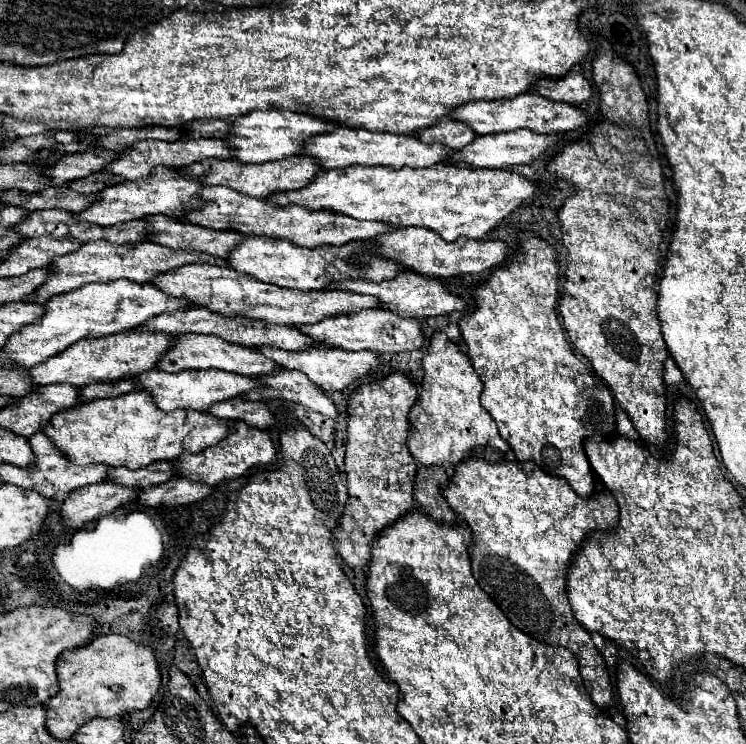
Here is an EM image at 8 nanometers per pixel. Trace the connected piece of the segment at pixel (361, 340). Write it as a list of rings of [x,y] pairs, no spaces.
[[[358,310],[352,314],[338,314],[334,318],[324,318],[312,326],[298,326],[298,330],[310,336],[316,344],[342,350],[372,350],[372,352],[406,352],[416,350],[424,342],[422,326],[416,318],[400,318],[384,310]]]

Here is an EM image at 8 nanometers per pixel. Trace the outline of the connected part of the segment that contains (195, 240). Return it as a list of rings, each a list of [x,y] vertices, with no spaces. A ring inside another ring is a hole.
[[[160,214],[148,216],[146,222],[148,222],[148,230],[146,230],[148,242],[156,242],[172,250],[192,250],[218,258],[224,258],[242,238],[246,238],[244,234],[232,230],[216,232]]]

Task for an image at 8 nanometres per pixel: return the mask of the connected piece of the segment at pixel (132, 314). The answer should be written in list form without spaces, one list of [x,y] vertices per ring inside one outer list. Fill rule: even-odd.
[[[114,280],[106,284],[88,284],[66,294],[52,296],[44,306],[44,316],[36,322],[26,324],[20,328],[8,344],[4,344],[2,352],[6,354],[8,362],[16,362],[16,366],[36,366],[48,360],[54,354],[60,354],[74,342],[82,338],[100,338],[108,334],[128,332],[138,328],[148,318],[154,318],[162,312],[176,312],[182,308],[190,308],[190,304],[182,298],[172,298],[162,294],[152,284],[136,284],[130,280]]]

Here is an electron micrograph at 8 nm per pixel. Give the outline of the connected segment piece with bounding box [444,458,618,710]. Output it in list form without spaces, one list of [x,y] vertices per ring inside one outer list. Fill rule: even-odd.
[[[466,458],[458,466],[454,466],[454,474],[448,478],[448,486],[444,486],[444,498],[452,506],[456,514],[460,514],[468,528],[472,530],[470,542],[470,562],[472,574],[480,588],[502,608],[508,620],[528,636],[568,648],[580,666],[580,676],[584,686],[594,700],[594,704],[602,710],[608,710],[614,704],[612,698],[612,682],[606,672],[604,660],[594,646],[590,632],[584,630],[568,604],[566,594],[566,572],[574,552],[578,552],[584,536],[592,530],[612,530],[618,524],[618,504],[608,490],[594,492],[588,498],[580,498],[564,478],[556,478],[546,474],[534,462],[488,462],[484,458]]]

